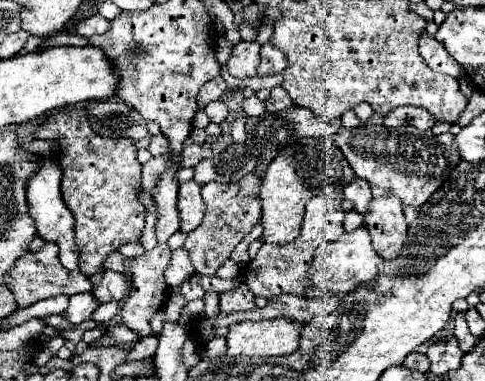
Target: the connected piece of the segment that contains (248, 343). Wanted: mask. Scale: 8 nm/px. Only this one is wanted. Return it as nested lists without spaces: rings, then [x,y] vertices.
[[[275,318],[229,326],[227,356],[283,356],[299,346],[301,322]]]

